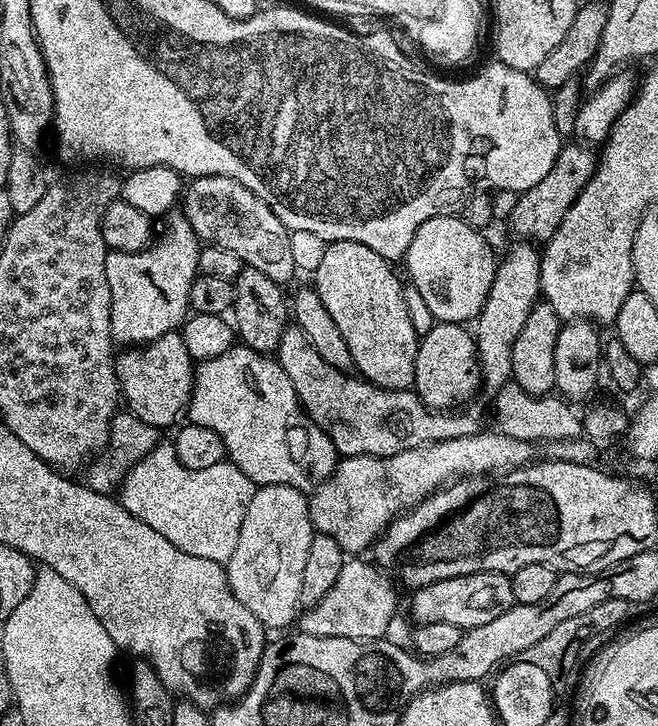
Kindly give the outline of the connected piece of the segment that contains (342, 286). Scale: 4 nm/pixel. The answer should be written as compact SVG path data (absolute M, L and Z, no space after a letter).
M334 240L327 245L322 262L314 273L314 289L327 313L334 318L343 341L355 364L355 371L370 384L387 388L390 392L408 390L416 382L416 345L418 331L412 316L408 313L408 304L404 301L404 288L398 277L392 273L393 265L384 260L370 246L362 246L362 242Z

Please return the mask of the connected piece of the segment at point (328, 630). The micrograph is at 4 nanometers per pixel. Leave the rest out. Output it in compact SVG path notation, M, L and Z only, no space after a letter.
M364 558L345 559L334 586L330 586L328 593L317 604L305 607L299 613L299 631L322 638L351 640L382 640L389 635L388 623L396 612L397 585L387 571L367 559L360 559Z

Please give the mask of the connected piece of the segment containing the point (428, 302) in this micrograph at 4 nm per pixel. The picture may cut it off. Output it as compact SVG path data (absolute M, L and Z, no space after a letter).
M459 215L435 216L422 226L414 234L406 253L406 265L408 264L408 276L416 287L422 303L428 307L428 312L433 321L441 324L467 325L475 321L480 315L482 306L486 302L486 294L490 294L490 286L494 282L498 256L492 253L488 240L479 228L472 228Z

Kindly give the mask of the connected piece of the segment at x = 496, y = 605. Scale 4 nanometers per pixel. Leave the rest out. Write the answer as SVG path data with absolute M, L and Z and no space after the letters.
M479 572L458 578L442 578L440 582L430 582L430 586L415 589L411 596L412 616L416 624L450 622L450 626L458 626L461 630L494 622L498 614L510 610L514 603L511 579L502 572Z

